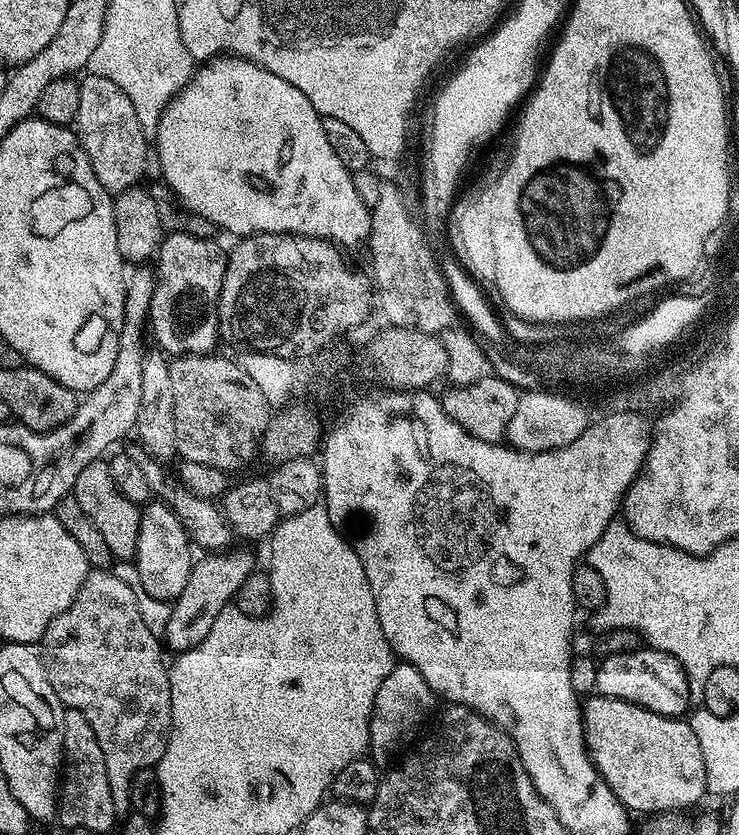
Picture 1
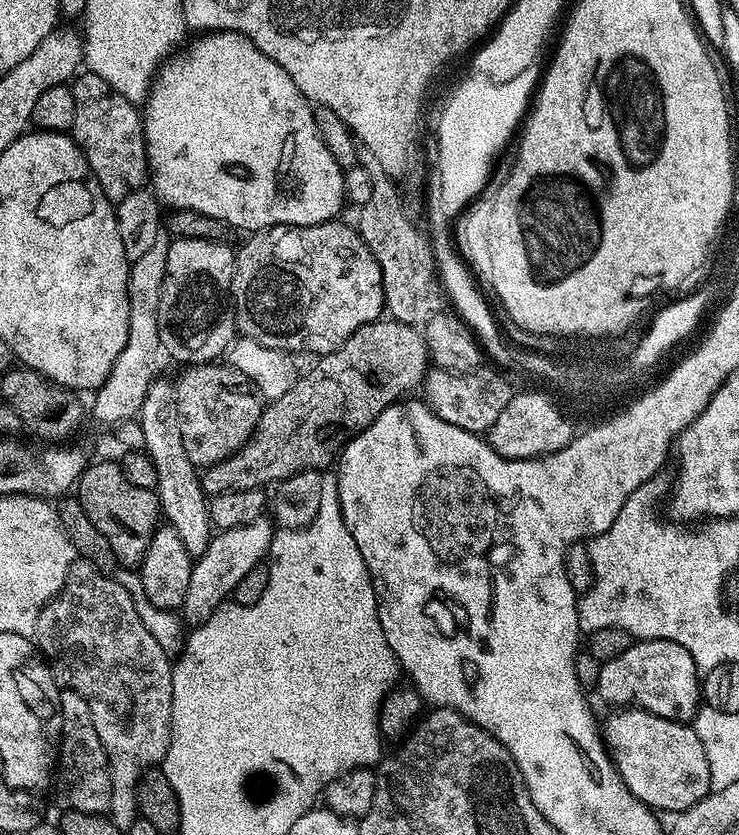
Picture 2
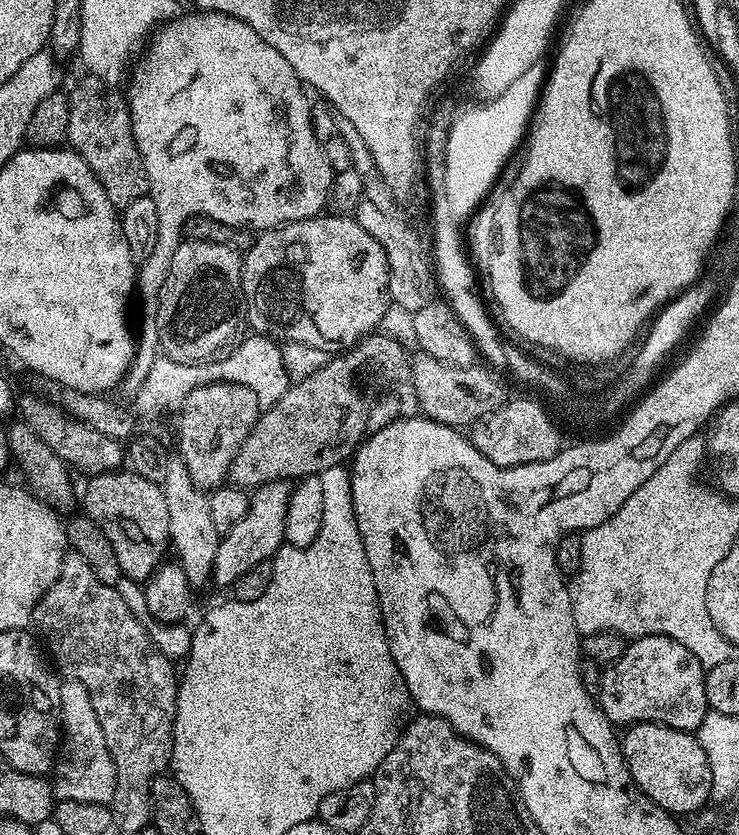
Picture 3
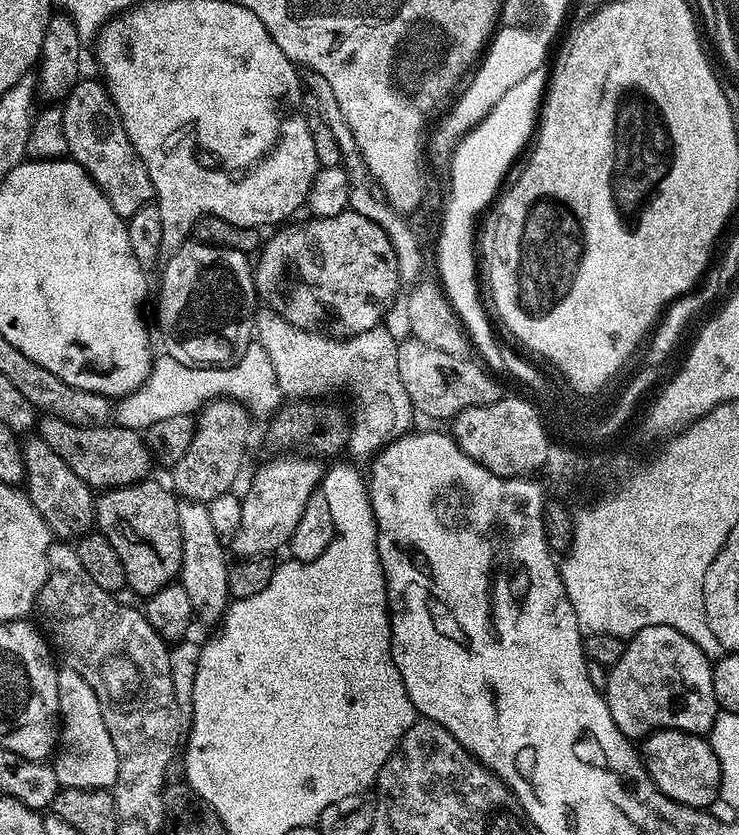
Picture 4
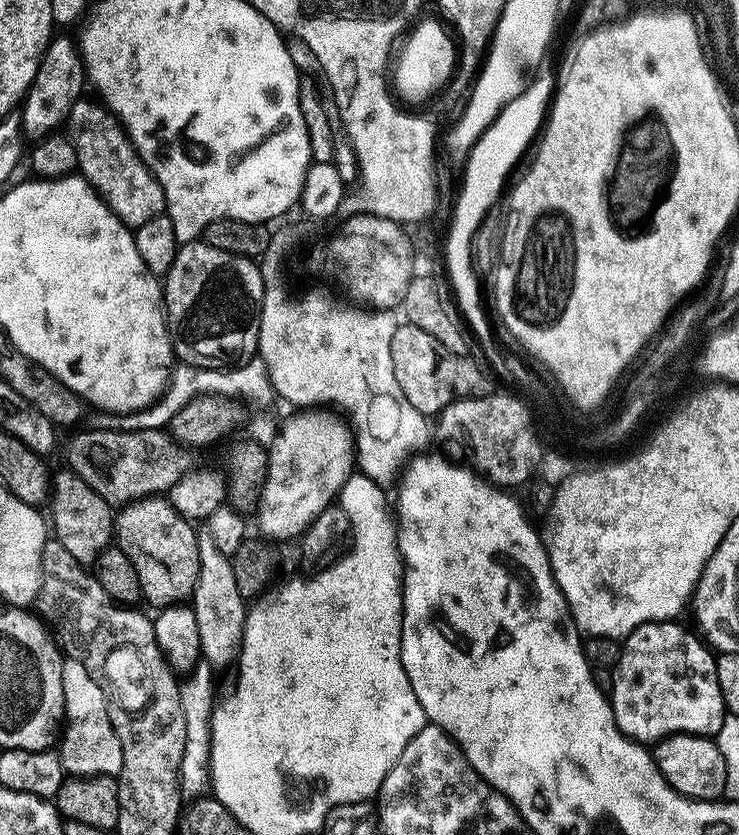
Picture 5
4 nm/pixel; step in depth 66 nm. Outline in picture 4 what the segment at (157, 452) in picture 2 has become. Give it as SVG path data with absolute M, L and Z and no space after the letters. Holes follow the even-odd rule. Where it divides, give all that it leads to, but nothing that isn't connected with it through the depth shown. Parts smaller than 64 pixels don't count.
M198 500L179 501L178 526L182 530L182 566L178 582L186 590L186 594L190 594L195 619L199 623L201 620L204 624L212 624L211 626L219 625L230 603L228 595L230 560L226 555L225 541L216 533L214 525L210 522L207 503Z

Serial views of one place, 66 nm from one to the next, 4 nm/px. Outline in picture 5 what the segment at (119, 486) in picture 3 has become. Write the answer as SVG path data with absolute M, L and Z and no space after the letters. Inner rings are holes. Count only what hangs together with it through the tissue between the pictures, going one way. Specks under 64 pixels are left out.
M163 495L144 496L123 505L114 516L114 544L126 554L140 583L140 595L155 606L187 601L196 581L198 534Z

